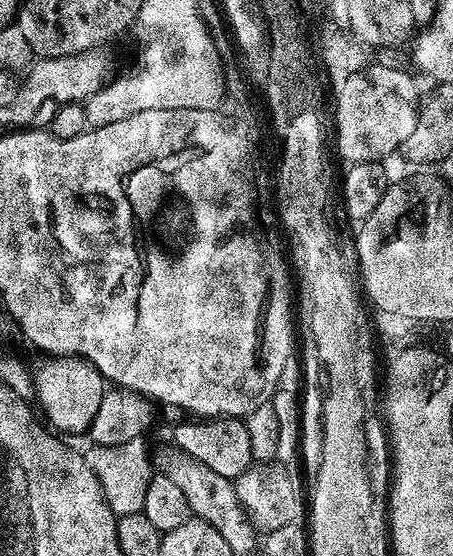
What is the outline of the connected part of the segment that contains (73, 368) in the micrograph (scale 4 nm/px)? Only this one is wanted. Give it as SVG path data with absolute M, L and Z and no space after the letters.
M48 356L43 360L36 370L36 398L44 409L47 425L64 436L83 435L92 423L98 404L102 404L106 389L104 378L83 358Z

